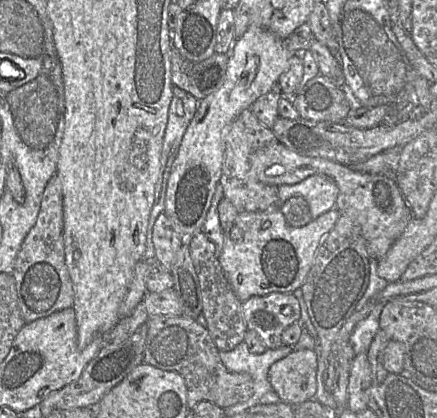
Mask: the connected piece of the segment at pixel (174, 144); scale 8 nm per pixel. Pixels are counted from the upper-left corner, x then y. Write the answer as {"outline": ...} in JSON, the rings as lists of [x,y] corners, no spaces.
{"outline":[[[172,87],[172,100],[168,111],[168,121],[161,151],[160,171],[155,187],[155,199],[151,209],[146,231],[146,249],[141,260],[156,256],[153,245],[153,227],[161,212],[165,209],[165,196],[173,162],[178,154],[183,136],[194,118],[199,101],[188,92]]]}

